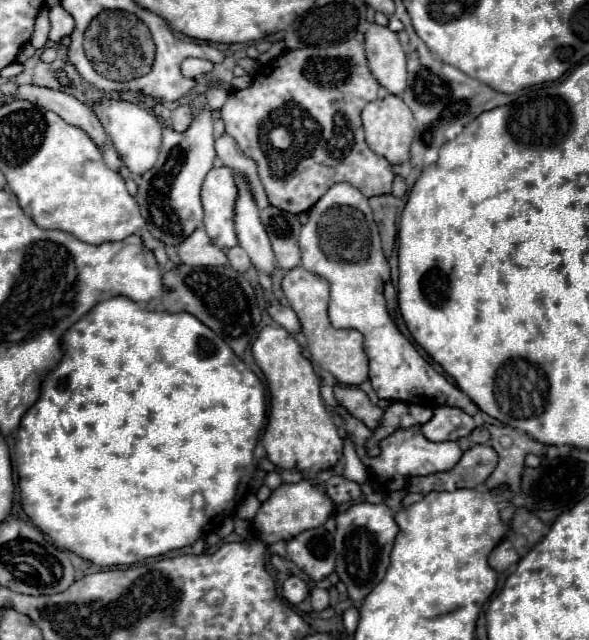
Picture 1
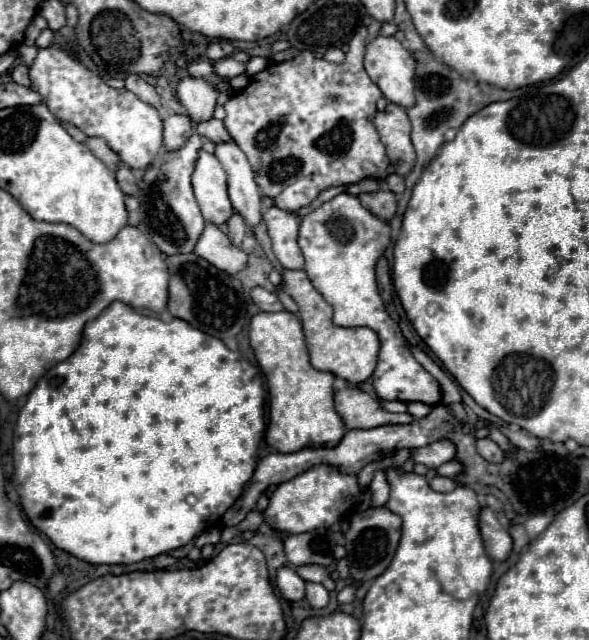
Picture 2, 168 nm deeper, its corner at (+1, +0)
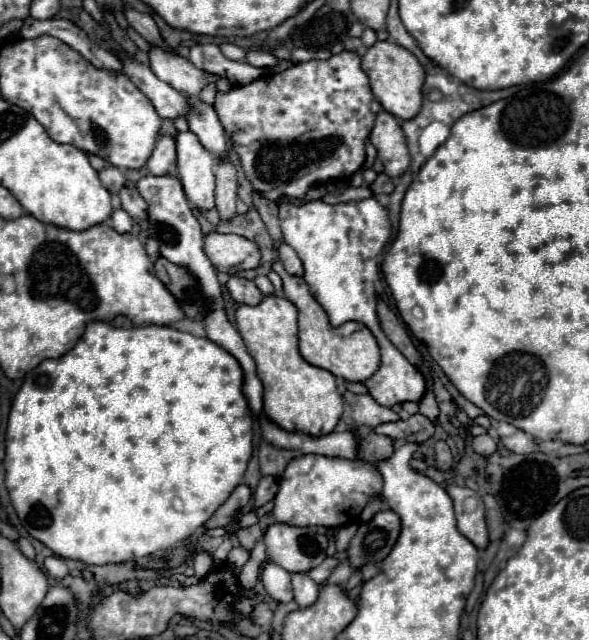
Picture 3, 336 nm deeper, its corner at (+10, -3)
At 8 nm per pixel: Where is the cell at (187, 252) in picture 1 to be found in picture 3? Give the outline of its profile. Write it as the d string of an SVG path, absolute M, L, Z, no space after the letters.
M207 234L205 254L217 270L227 274L237 274L261 266L261 252L257 244L237 234Z

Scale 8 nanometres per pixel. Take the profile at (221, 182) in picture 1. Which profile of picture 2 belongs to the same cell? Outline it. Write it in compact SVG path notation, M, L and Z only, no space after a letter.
M202 151L192 181L202 217L216 227L224 227L232 215L232 205L226 191L226 171L220 161Z

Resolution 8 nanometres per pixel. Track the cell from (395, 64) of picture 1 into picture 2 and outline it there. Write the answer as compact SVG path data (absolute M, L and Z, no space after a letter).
M378 35L376 39L368 41L364 69L370 75L370 79L380 87L380 91L384 93L388 101L402 107L414 105L414 59L410 51L402 47L400 41L396 41L394 37L384 37L384 35Z

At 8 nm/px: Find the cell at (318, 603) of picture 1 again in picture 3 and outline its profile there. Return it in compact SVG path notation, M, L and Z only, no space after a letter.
M293 574L293 576L291 576L291 584L293 584L295 602L297 602L301 608L311 606L311 604L317 600L319 584L315 584L307 574Z

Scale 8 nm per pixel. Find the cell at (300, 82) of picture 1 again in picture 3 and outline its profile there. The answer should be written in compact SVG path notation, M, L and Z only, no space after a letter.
M343 50L329 60L309 60L251 84L233 86L229 92L217 92L213 106L223 128L231 136L231 148L239 156L247 180L263 196L281 198L289 196L289 182L317 170L323 164L331 164L333 160L343 162L343 176L351 176L361 168L365 162L365 140L369 138L375 122L375 114L369 108L371 100L373 94L369 78L365 80L359 54Z

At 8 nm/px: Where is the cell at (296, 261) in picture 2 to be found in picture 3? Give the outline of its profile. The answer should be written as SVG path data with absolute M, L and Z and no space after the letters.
M281 244L279 248L279 256L281 256L281 262L285 266L285 270L293 276L303 276L303 262L299 260L297 252L289 246L289 244Z

